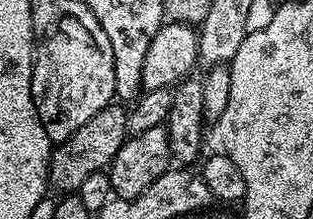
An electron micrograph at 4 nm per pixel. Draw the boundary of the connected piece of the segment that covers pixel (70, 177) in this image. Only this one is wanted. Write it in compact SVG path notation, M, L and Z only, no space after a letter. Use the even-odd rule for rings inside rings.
M112 102L106 108L97 110L85 126L80 126L76 132L69 134L69 138L58 141L52 147L51 161L49 162L49 174L47 183L59 194L78 193L81 182L89 178L89 174L97 174L110 169L117 150L127 140L127 108ZM121 107L121 108L118 108Z

